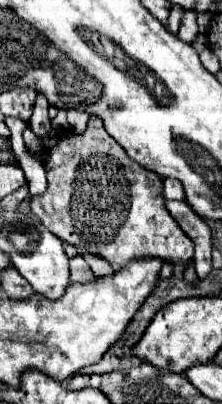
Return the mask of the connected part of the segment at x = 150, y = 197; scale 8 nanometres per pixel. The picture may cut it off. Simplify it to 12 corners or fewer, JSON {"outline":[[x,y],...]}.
{"outline":[[95,116],[49,150],[31,212],[115,268],[187,266],[163,180]]}

